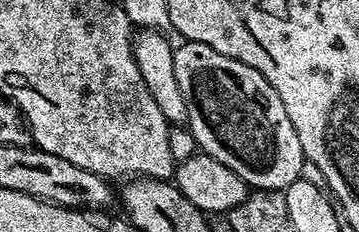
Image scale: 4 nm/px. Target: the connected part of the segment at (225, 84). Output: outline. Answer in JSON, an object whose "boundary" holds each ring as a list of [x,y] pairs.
{"boundary":[[[189,41],[174,48],[174,64],[180,93],[184,93],[184,105],[188,105],[185,126],[190,127],[190,135],[198,142],[197,150],[201,154],[216,157],[220,165],[228,165],[228,169],[232,169],[232,173],[243,179],[250,189],[285,192],[292,181],[303,178],[304,156],[300,137],[296,137],[296,129],[292,129],[292,121],[288,121],[284,101],[276,97],[276,89],[272,89],[256,69],[244,65],[244,61],[224,57],[224,53],[216,53],[216,49],[208,45]]]}

